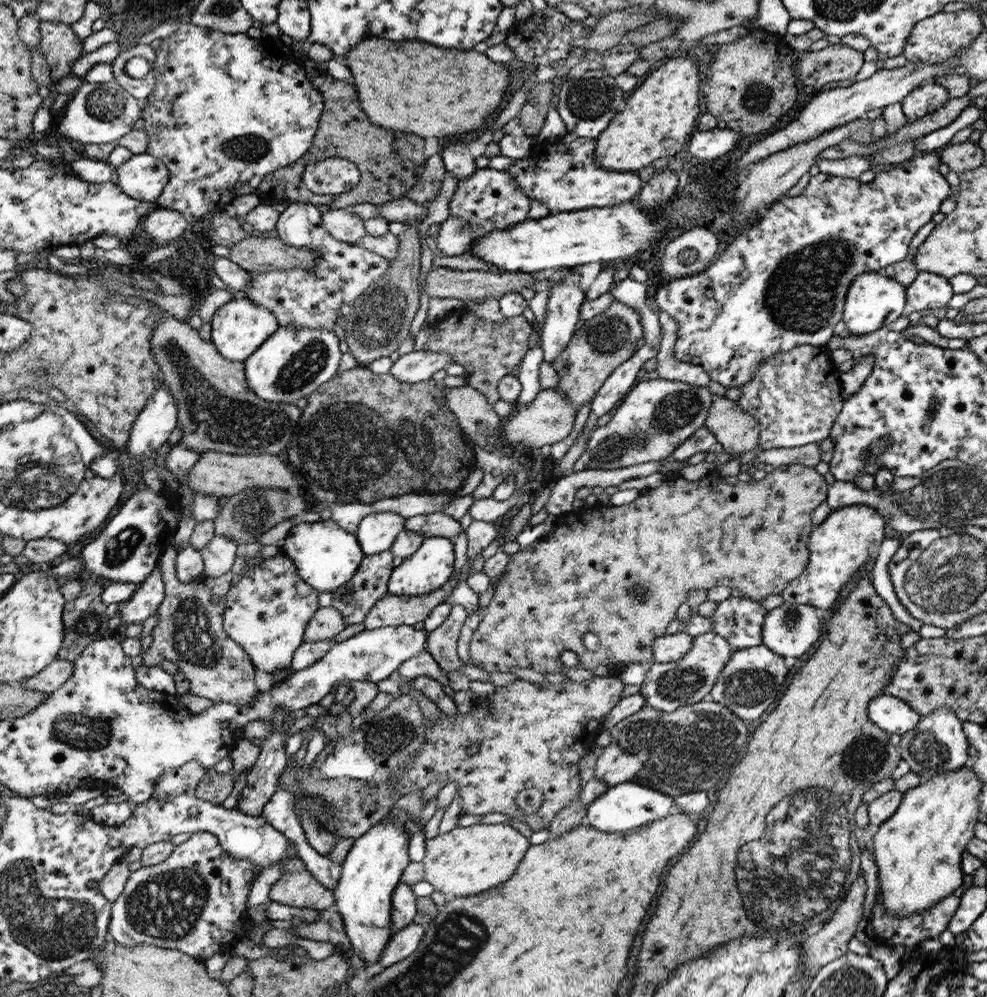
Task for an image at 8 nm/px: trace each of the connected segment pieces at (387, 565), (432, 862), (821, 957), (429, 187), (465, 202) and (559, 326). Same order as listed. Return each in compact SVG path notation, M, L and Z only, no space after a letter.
M389 549L365 556L361 569L348 587L332 592L332 608L345 616L346 626L364 623L377 602L389 594L388 584L393 571L394 556Z
M477 824L468 828L456 827L454 830L438 834L432 839L426 838L426 854L424 863L424 879L434 885L434 890L440 891L448 897L465 897L490 890L501 885L510 878L516 868L520 866L524 854L530 848L530 839L522 835L512 826L504 824Z
M862 872L862 874L858 874L854 882L851 883L846 898L836 908L835 913L826 921L826 924L824 924L822 928L815 929L815 932L810 934L808 938L802 942L802 949L804 949L802 973L804 973L804 975L815 974L815 972L818 972L818 969L849 952L848 942L854 936L858 928L858 923L860 919L862 919L862 913L864 912L866 891L868 891L868 886L866 884L865 874Z
M436 153L430 157L425 162L420 181L410 189L407 198L420 205L434 201L442 186L446 171L441 154Z
M491 167L479 168L466 179L460 179L458 187L450 200L450 217L466 220L472 230L471 238L482 238L490 232L514 228L514 226L529 219L531 201L518 188L514 178L507 171L500 171Z
M570 269L560 283L550 287L540 341L545 361L554 362L574 337L581 304L586 300L586 291L578 284L580 274Z

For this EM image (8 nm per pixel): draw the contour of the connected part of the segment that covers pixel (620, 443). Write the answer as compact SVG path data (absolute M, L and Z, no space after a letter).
M660 377L639 382L612 411L612 419L594 430L572 471L612 470L668 458L693 432L704 427L715 399L708 387L688 382Z

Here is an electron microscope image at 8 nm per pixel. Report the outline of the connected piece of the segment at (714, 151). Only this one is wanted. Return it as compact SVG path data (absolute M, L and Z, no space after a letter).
M716 128L706 132L695 131L686 146L692 156L708 163L734 149L739 135L728 128L724 130Z

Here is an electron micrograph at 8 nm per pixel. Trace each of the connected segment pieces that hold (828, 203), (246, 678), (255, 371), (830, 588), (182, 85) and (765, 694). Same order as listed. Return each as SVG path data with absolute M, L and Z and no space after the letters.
M924 152L915 153L912 158L898 165L878 169L876 176L871 182L864 183L859 179L830 176L824 173L811 176L802 194L794 196L794 198L785 196L770 206L770 208L762 214L758 222L754 221L744 226L744 230L740 230L740 232L736 234L734 241L720 252L718 258L715 258L706 270L696 275L690 275L689 277L672 278L670 282L660 285L655 301L660 310L668 312L668 314L672 316L672 320L676 322L676 339L674 344L674 356L676 359L683 363L702 366L712 380L719 382L726 389L728 387L741 388L744 383L750 381L750 377L752 377L754 371L758 369L758 363L762 363L763 360L768 359L768 357L772 355L793 350L798 346L804 345L814 347L827 346L827 343L835 335L834 326L843 319L844 300L846 300L846 292L848 292L852 280L854 280L858 274L882 271L886 266L910 259L911 256L908 250L910 250L912 238L914 238L916 232L918 232L924 224L932 221L933 216L940 212L942 202L950 196L951 184L946 177L942 176L938 171L940 163L941 160L938 154L935 152Z
M174 547L166 550L162 554L162 562L158 562L159 570L163 584L166 584L166 598L161 602L160 622L151 631L153 642L146 651L141 651L143 663L145 666L160 665L164 660L171 660L178 665L178 670L184 674L186 680L190 683L190 692L202 698L208 698L216 702L232 702L238 706L252 706L254 698L261 692L254 682L256 667L253 665L253 659L246 653L245 647L235 639L226 636L224 615L226 597L232 589L232 578L234 570L220 577L206 578L202 576L191 583L181 582L174 576L174 570L177 570L178 552Z
M281 327L260 347L257 353L246 360L249 385L258 397L270 402L295 403L298 398L317 392L340 366L338 336L322 329L292 329Z
M852 504L833 510L820 525L813 527L808 539L809 560L802 575L792 580L781 592L785 602L790 605L808 605L816 609L830 610L838 600L840 592L849 587L864 570L871 557L876 557L881 542L884 541L886 522L884 517L872 506Z
M192 21L180 23L178 29L163 39L156 49L156 61L152 66L152 72L156 78L154 92L148 98L148 106L146 106L140 116L146 121L143 130L150 137L150 144L145 152L162 159L162 162L165 162L165 165L169 167L169 182L155 205L167 210L176 210L187 219L209 217L210 214L221 207L230 205L239 197L254 193L256 189L260 188L264 178L275 170L285 168L298 160L302 160L305 154L313 147L313 139L320 129L322 114L325 113L324 98L316 88L313 88L309 78L307 78L306 64L301 62L293 49L282 43L279 37L263 35L259 38L253 38L247 32L228 34L218 29L196 25Z
M764 643L750 648L735 649L730 662L715 682L710 694L714 701L726 706L738 718L751 722L760 718L782 694L782 686L790 674L791 661L774 653Z

